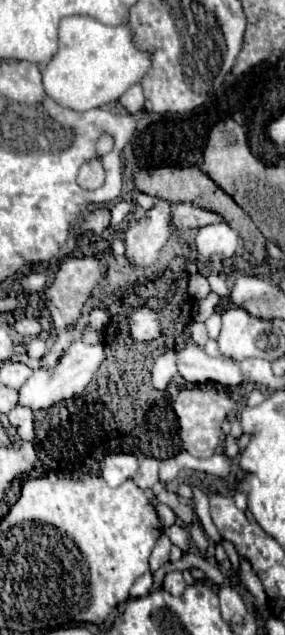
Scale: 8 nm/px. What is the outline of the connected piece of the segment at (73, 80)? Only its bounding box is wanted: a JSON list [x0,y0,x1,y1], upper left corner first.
[40,16,150,110]

